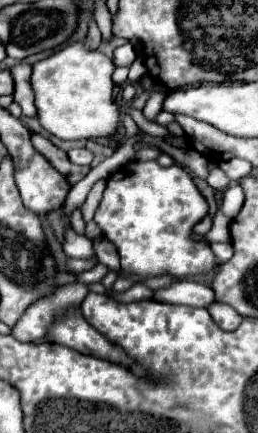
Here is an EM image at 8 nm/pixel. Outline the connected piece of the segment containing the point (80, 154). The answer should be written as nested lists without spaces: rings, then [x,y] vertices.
[[[70,149],[68,151],[68,159],[76,165],[90,165],[92,163],[92,153],[88,149]]]

